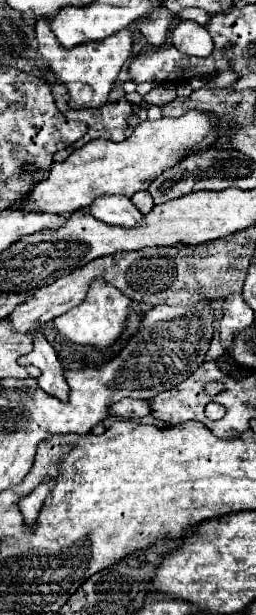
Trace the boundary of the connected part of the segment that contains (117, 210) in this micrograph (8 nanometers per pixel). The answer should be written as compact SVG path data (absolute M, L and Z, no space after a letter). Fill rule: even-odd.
M105 195L95 199L89 213L103 223L113 223L119 227L135 227L135 223L143 223L143 213L123 195Z

